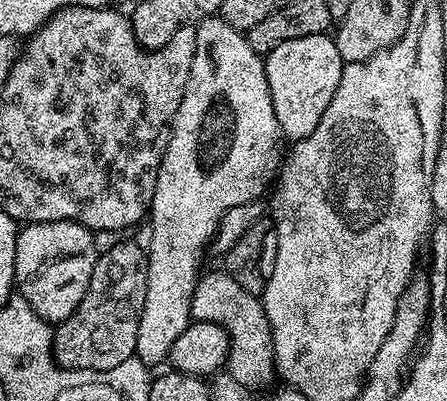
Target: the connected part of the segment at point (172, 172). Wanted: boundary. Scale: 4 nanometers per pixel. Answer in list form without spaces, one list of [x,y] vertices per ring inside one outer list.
[[[213,17],[203,19],[195,24],[196,28],[196,48],[194,49],[194,61],[188,70],[188,80],[186,81],[186,93],[182,97],[182,105],[178,105],[177,115],[173,119],[172,131],[169,133],[169,143],[166,145],[165,155],[161,159],[161,167],[158,169],[157,185],[154,189],[154,197],[150,208],[150,220],[152,219],[152,236],[146,242],[148,253],[148,280],[146,281],[146,305],[142,305],[142,317],[138,321],[138,341],[136,342],[135,358],[142,362],[155,365],[155,363],[164,363],[167,360],[170,349],[178,337],[182,337],[184,330],[188,328],[192,319],[192,294],[196,288],[196,283],[202,274],[200,262],[204,259],[204,251],[209,250],[210,244],[216,231],[220,228],[222,217],[234,205],[246,205],[250,201],[260,199],[261,196],[273,186],[274,180],[279,172],[282,162],[282,136],[278,117],[274,117],[274,101],[270,97],[270,85],[266,81],[266,69],[264,68],[264,59],[250,49],[248,37],[245,32],[234,29],[226,22],[223,17]]]

